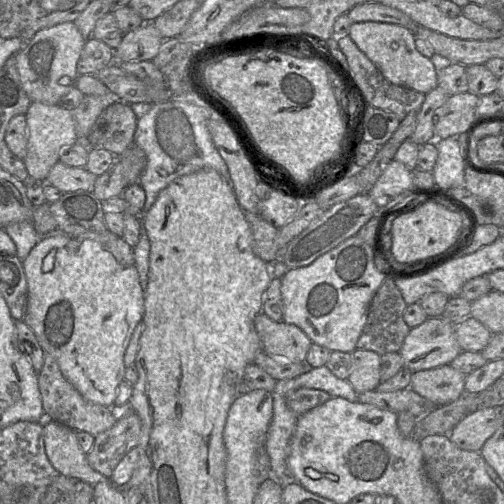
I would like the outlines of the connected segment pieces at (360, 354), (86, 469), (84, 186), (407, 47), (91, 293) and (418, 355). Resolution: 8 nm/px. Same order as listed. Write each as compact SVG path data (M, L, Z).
M356 348L352 352L351 373L348 382L360 394L375 390L381 383L381 355L375 351Z
M47 418L42 423L47 457L60 474L92 486L111 481L90 466L87 453L81 449L75 430Z
M57 162L50 170L46 183L54 186L63 193L77 190L92 191L97 176L86 167L71 167Z
M382 22L352 23L348 36L392 84L427 94L438 86L431 60L418 52L415 35L405 27Z
M110 231L103 233L87 232L79 236L69 236L66 233L56 233L42 236L41 240L31 249L27 258L22 262L27 280L27 307L24 322L34 332L37 340L46 354L51 355L57 362L63 376L88 401L111 408L115 404L117 389L124 380L126 365L124 364L125 351L129 345L136 326L144 316L145 292L139 282L133 248L122 237Z
M441 316L412 328L399 351L404 367L412 372L450 364L461 352L454 323Z

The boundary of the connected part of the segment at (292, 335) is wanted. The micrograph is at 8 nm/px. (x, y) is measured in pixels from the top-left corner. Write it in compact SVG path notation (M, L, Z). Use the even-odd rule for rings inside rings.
M262 312L255 317L254 324L263 352L283 356L292 363L306 361L312 341L298 326L274 321Z

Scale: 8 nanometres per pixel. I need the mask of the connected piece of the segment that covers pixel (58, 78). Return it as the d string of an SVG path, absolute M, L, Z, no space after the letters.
M64 22L43 28L36 32L29 41L24 41L24 47L15 55L15 60L22 87L31 102L48 105L58 104L60 98L75 86L75 81L78 77L77 62L86 40L74 22Z

